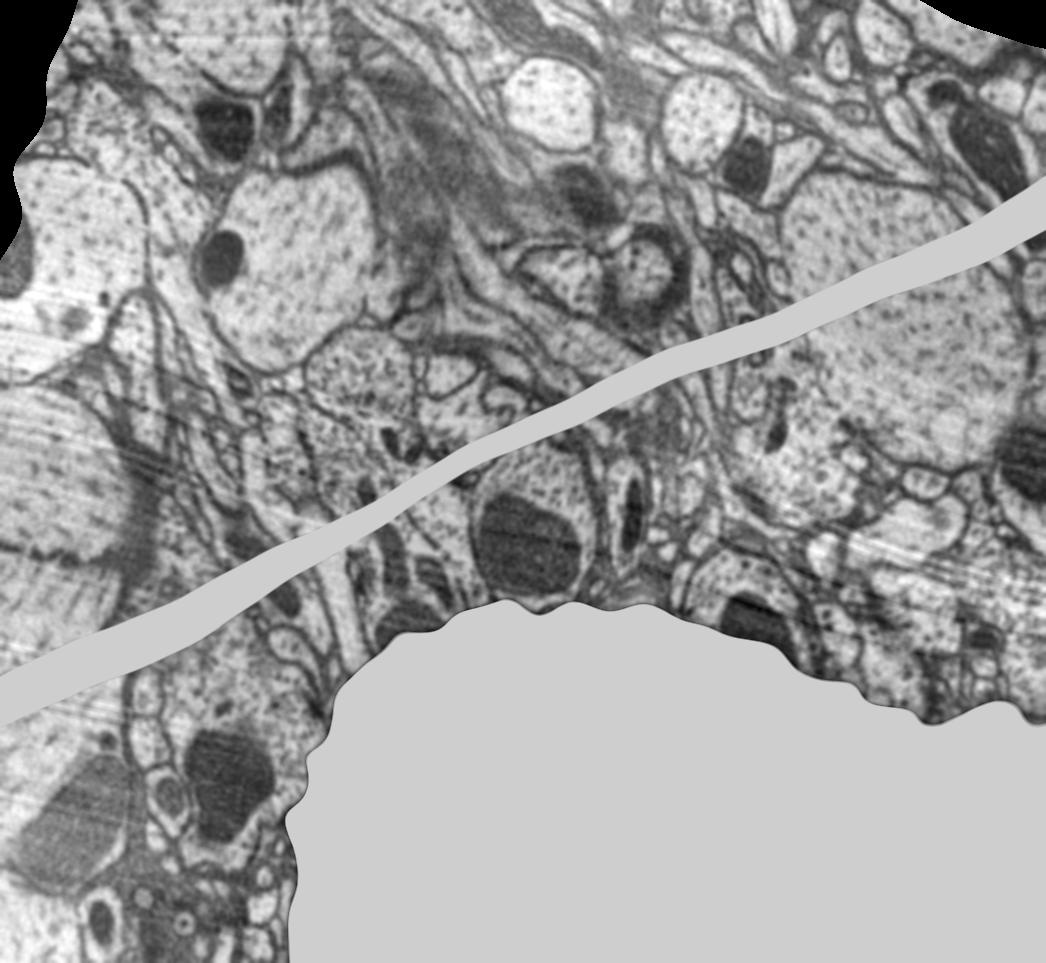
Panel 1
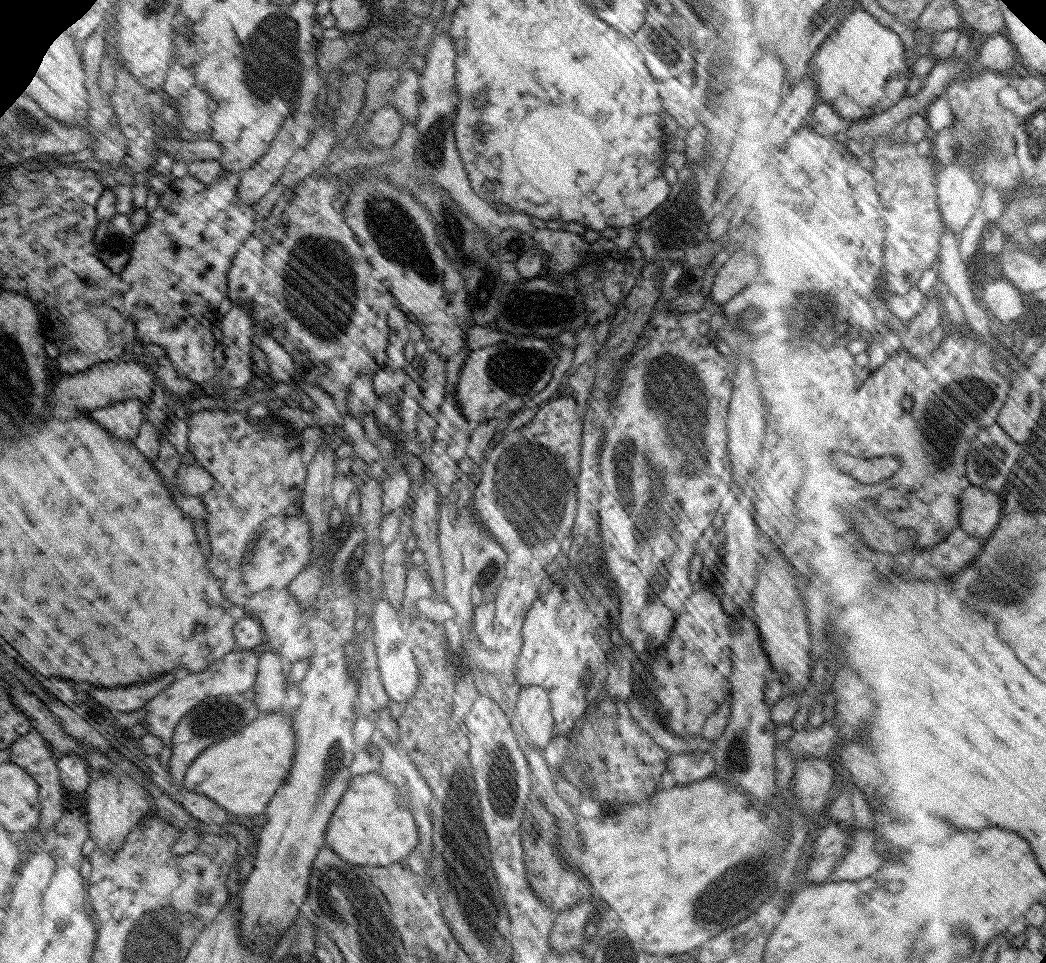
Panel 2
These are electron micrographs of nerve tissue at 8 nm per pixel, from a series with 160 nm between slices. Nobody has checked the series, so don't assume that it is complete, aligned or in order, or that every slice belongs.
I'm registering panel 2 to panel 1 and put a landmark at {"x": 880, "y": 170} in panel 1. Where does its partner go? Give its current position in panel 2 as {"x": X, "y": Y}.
{"x": 59, "y": 693}

